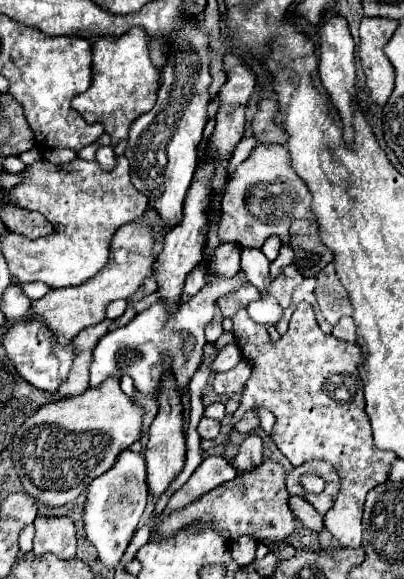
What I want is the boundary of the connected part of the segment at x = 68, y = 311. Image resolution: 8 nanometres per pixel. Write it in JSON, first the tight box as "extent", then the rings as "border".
{"extent":[31,222,155,344],"border":[[[133,222],[121,226],[113,234],[109,262],[97,276],[75,288],[51,290],[47,296],[35,300],[31,314],[41,316],[43,322],[61,338],[61,342],[67,344],[69,340],[73,340],[73,336],[77,336],[77,332],[105,320],[105,308],[111,302],[119,298],[127,300],[143,286],[143,280],[153,272],[151,270],[155,264],[153,246],[155,246],[155,238],[153,238],[153,228],[149,224]]]}

